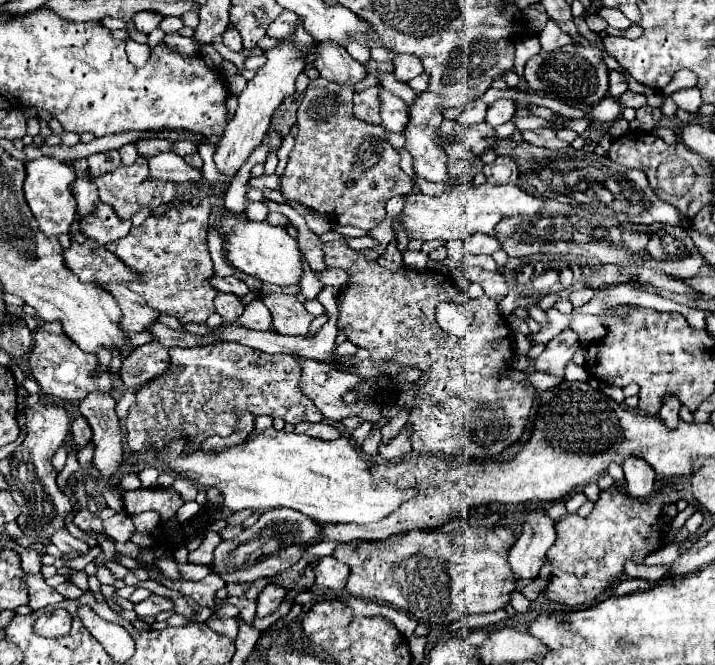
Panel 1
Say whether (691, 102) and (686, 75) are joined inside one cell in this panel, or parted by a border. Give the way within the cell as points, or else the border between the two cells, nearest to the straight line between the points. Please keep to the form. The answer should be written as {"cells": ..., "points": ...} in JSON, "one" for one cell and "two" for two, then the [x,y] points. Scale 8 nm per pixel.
{"cells":"two","points":[[671,96],[678,90],[685,88],[693,88],[697,86]]}

